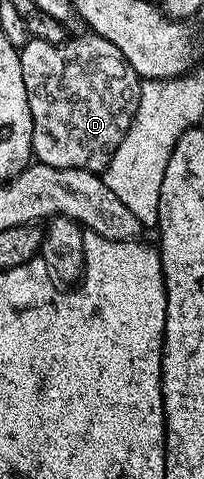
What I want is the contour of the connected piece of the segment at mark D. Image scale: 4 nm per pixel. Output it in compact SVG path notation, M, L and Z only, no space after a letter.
M85 34L60 43L30 38L20 49L20 69L32 113L33 158L60 169L102 173L132 125L140 80L112 41Z

